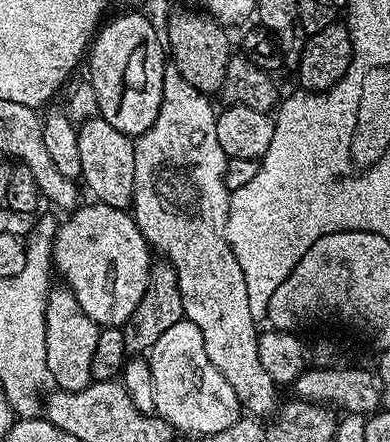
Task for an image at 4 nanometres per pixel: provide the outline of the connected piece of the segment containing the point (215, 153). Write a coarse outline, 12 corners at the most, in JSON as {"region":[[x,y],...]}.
{"region":[[166,68],[131,216],[246,414],[259,363],[212,100]]}

